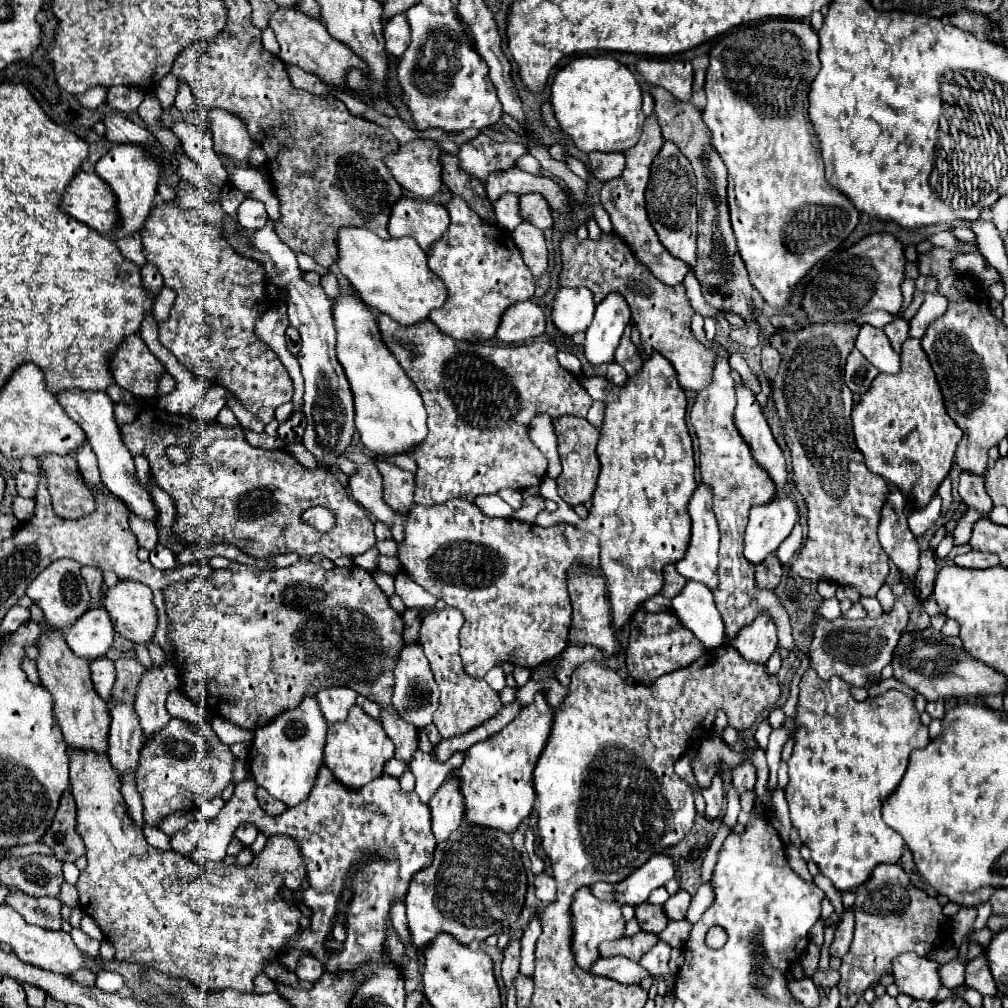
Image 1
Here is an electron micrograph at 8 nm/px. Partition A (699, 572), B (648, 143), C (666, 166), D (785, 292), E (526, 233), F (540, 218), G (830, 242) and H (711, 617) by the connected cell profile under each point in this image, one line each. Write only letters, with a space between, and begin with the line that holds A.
A
B
C
D G
E
F
H

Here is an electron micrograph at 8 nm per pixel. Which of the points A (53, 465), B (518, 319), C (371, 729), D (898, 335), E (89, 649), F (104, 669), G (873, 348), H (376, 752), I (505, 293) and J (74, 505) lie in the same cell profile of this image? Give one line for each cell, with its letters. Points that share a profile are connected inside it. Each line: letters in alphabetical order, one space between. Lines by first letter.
A J
B
C H
D
E
F
G
I

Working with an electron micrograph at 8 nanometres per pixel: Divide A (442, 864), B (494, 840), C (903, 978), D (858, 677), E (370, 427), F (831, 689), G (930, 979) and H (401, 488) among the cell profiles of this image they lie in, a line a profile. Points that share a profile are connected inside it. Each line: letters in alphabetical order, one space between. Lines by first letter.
A B
C G
D
E
F
H

